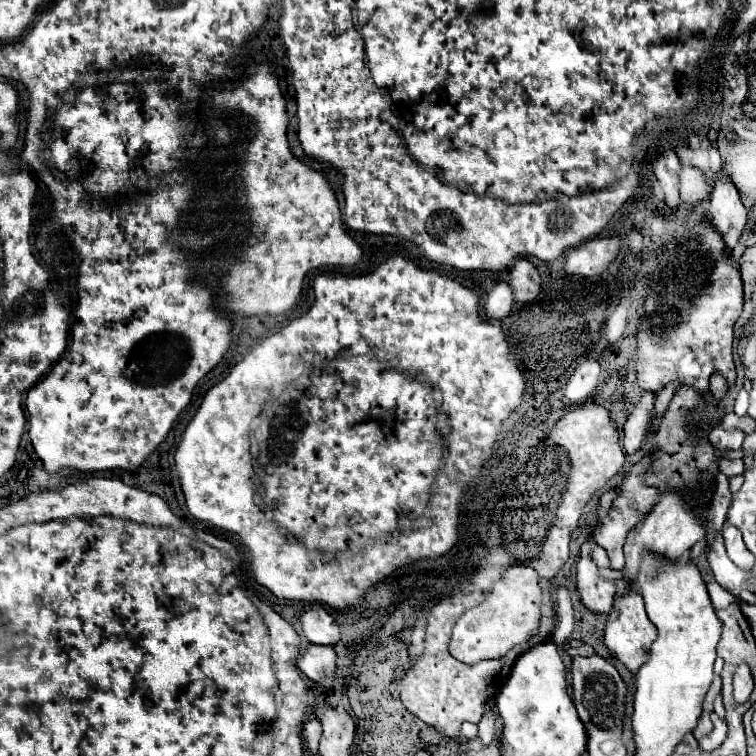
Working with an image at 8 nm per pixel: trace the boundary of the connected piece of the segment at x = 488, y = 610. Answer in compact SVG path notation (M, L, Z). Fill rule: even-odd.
M526 565L508 567L502 573L502 577L494 583L492 593L480 605L464 611L458 617L452 629L450 653L466 665L474 665L482 659L504 657L516 643L528 641L538 631L541 600L542 591L538 573Z

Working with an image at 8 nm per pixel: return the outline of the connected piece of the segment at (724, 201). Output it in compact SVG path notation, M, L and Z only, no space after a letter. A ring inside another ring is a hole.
M720 177L714 183L710 205L704 215L722 233L726 245L734 249L746 225L746 207L740 201L736 185L728 177Z

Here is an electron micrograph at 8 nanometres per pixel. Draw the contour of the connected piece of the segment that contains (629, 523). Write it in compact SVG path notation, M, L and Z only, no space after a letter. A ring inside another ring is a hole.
M646 455L642 461L638 461L636 465L630 467L630 471L626 473L622 485L620 485L620 491L618 491L618 499L614 501L612 509L606 513L606 517L600 519L600 523L594 527L594 541L604 547L610 555L610 567L612 569L622 569L624 567L624 553L622 553L622 547L624 547L624 539L628 535L630 529L634 529L634 525L656 505L658 497L660 497L660 491L658 489L652 489L652 487L646 487L644 485L644 473L646 469L650 467L652 463L652 455Z

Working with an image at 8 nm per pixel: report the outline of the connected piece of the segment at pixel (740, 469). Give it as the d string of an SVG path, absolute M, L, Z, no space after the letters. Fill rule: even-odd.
M720 459L718 469L720 469L726 477L742 475L742 473L744 473L744 461L742 461L742 459Z

